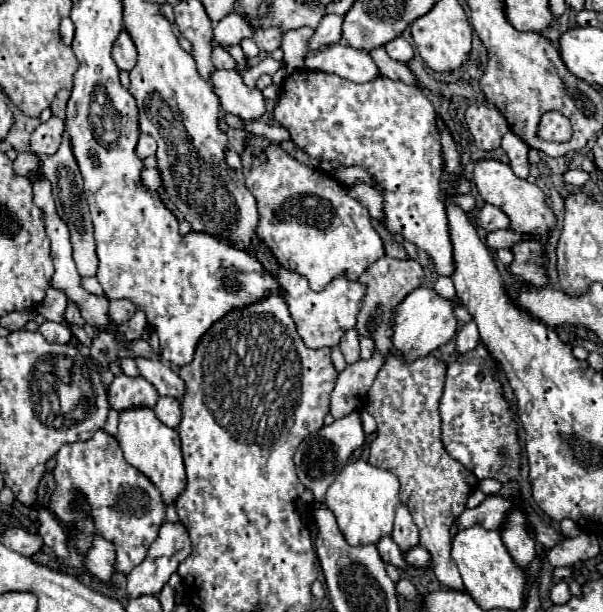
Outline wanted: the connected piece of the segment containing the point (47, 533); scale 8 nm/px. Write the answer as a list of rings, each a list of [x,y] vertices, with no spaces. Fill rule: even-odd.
[[[39,509],[39,537],[43,539],[43,543],[53,549],[55,557],[65,559],[67,557],[67,533],[65,527],[55,519],[53,513],[49,513],[47,509]]]

